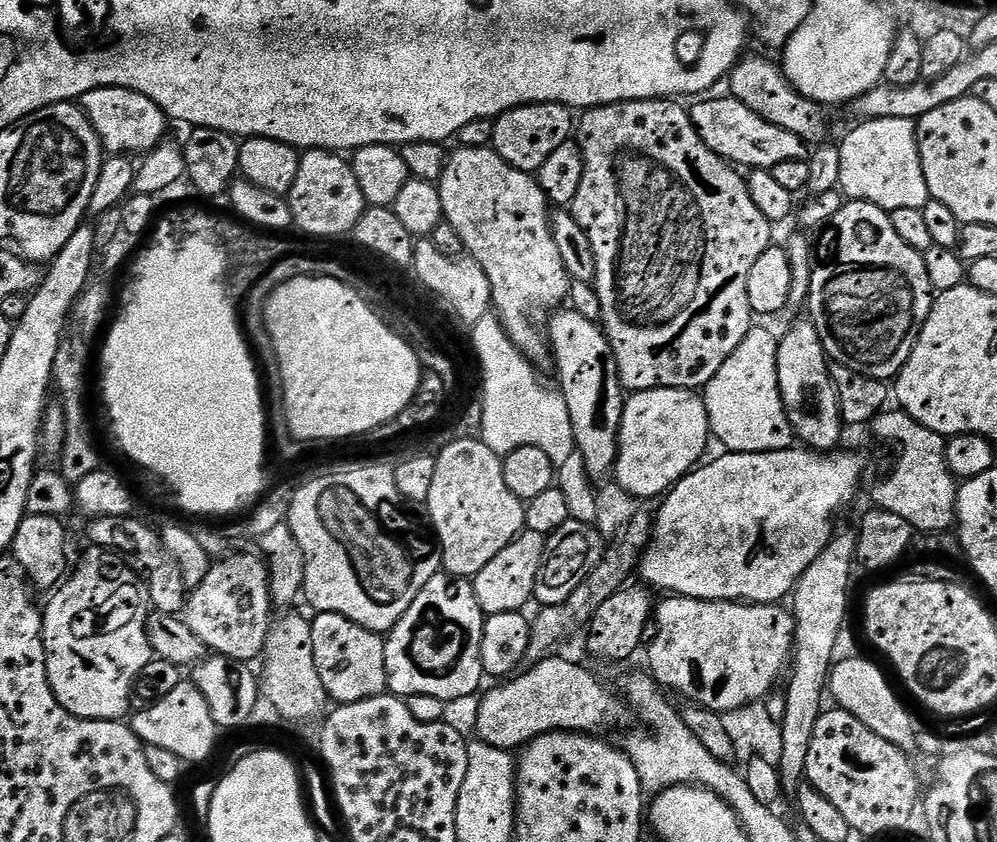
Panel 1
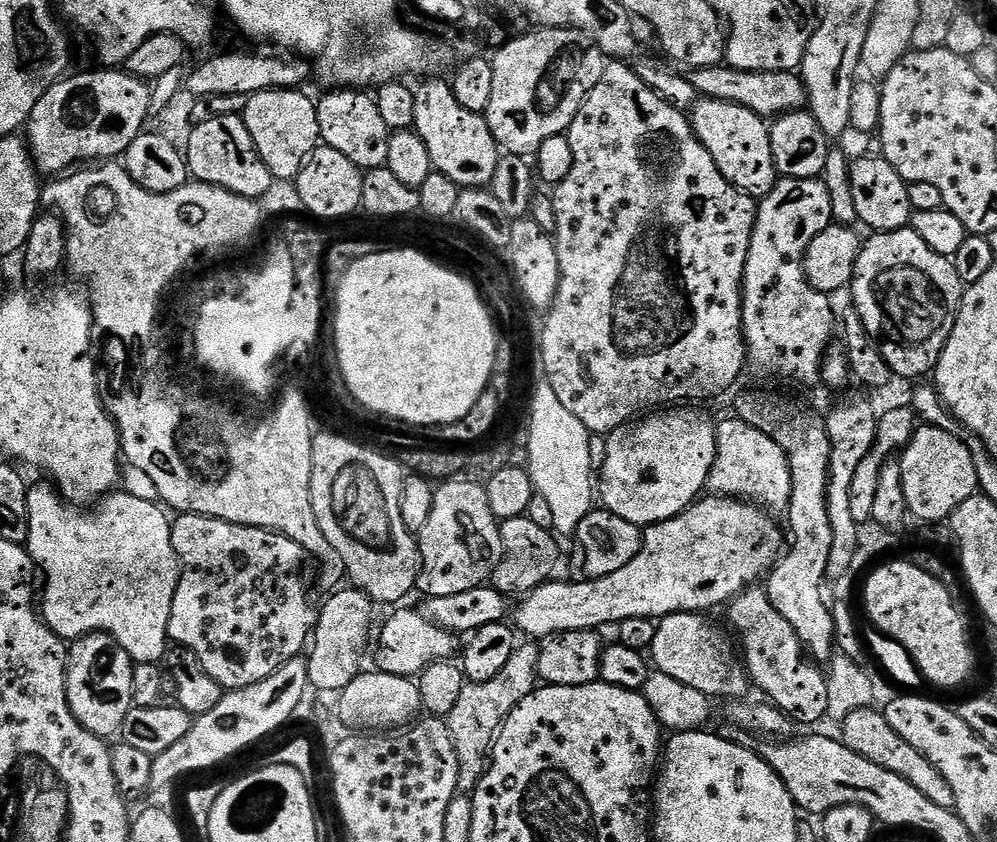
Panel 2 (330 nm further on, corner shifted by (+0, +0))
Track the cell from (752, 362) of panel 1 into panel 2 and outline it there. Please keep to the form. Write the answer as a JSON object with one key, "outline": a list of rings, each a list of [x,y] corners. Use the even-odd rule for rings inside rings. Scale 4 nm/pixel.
{"outline":[[[731,418],[716,425],[716,457],[708,475],[707,491],[713,496],[743,498],[765,509],[787,509],[792,494],[790,466],[782,446],[745,420]]]}

